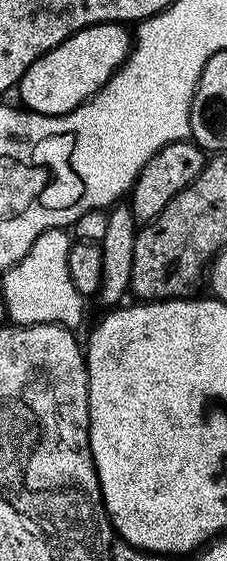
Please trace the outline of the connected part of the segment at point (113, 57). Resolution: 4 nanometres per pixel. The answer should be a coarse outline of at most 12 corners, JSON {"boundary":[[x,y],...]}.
{"boundary":[[103,22],[20,77],[34,114],[65,114],[124,65],[133,39]]}

